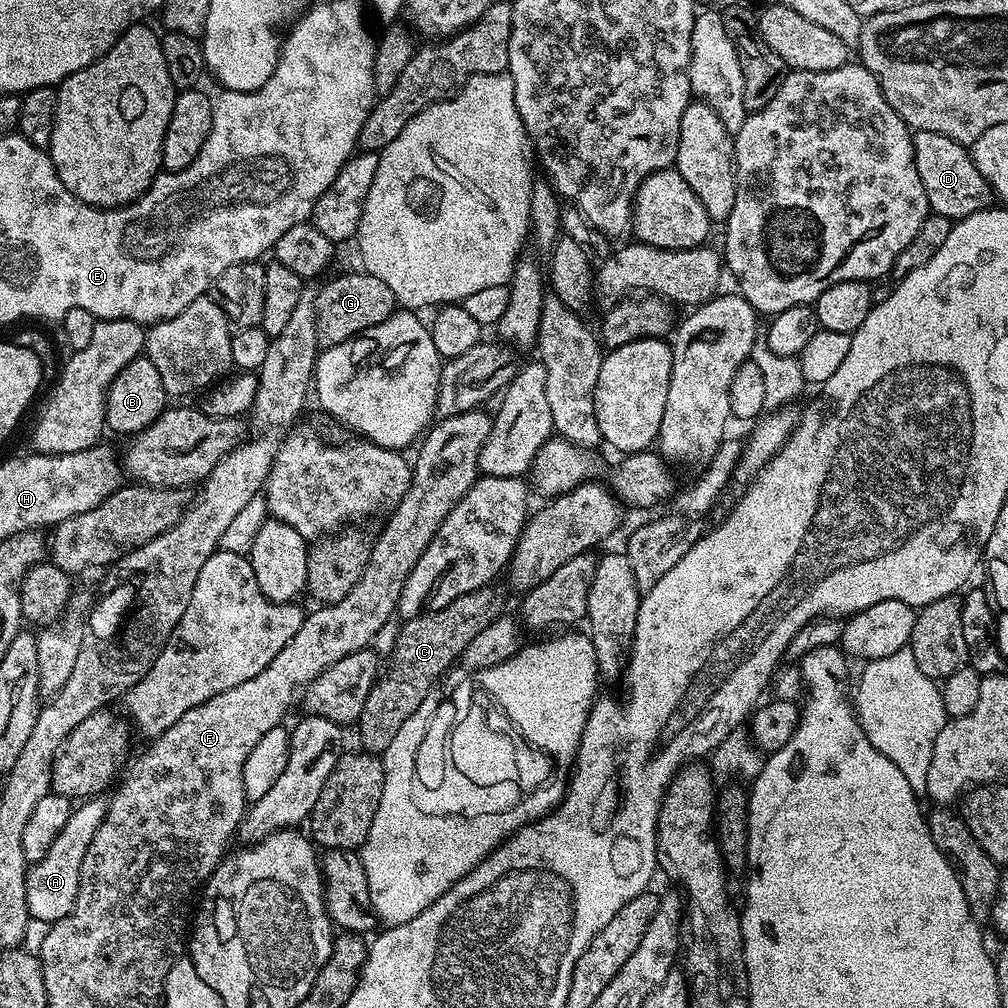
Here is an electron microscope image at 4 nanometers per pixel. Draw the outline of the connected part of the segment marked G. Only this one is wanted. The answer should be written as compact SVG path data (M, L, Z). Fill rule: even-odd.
M366 271L348 272L330 281L316 293L316 333L321 349L332 348L370 326L378 326L378 322L386 322L386 318L390 318L397 308L394 294L390 294L390 286Z

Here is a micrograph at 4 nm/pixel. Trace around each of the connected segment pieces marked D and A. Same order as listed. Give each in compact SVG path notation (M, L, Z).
M916 132L912 137L914 158L918 166L918 178L922 178L922 190L926 190L929 209L937 216L947 216L955 222L963 216L981 212L994 204L991 186L978 174L969 149L937 132Z
M88 798L77 808L73 807L68 814L66 826L57 832L50 850L40 860L35 861L28 869L26 878L26 902L28 915L33 921L41 920L44 926L51 926L57 920L66 918L74 910L74 902L80 889L82 874L82 858L86 858L86 850L90 850L90 842L102 826L104 816L108 812L108 800L104 798Z

